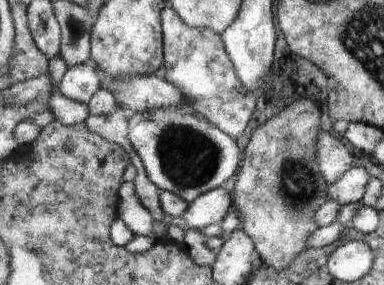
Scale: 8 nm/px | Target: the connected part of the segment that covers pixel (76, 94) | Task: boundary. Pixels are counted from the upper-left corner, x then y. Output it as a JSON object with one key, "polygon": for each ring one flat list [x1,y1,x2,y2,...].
{"polygon":[[92,63,69,68,58,86,60,92,76,102,88,104,94,94,101,90,102,73]]}

